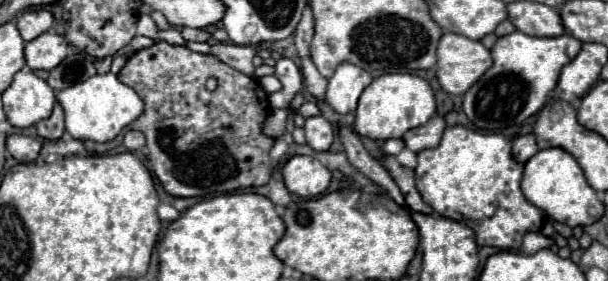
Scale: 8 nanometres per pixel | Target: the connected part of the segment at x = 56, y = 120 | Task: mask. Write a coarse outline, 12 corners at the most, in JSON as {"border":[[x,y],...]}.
{"border":[[57,103],[47,119],[39,121],[37,135],[61,139],[65,115]]}

